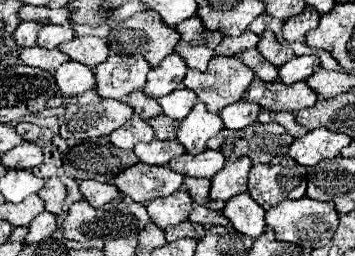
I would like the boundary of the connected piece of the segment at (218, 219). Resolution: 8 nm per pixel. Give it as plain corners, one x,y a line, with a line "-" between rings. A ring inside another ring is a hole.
193,204
191,212
189,212
189,220
197,222
197,224
203,224
203,226
211,226
211,224
227,226
229,224
229,220
221,212
213,212
213,210
209,210
205,206
199,206
199,204

